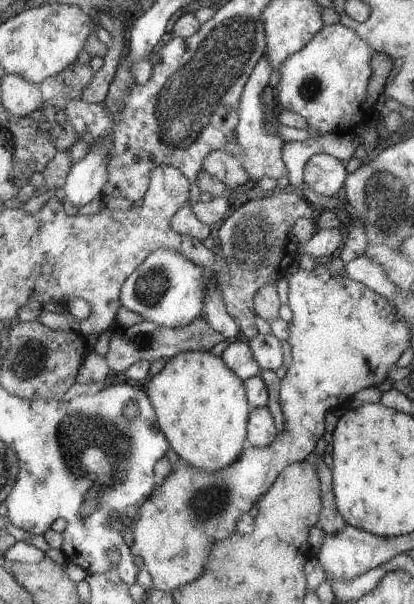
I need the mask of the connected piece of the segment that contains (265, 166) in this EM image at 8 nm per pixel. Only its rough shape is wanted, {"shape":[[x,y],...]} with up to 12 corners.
{"shape":[[266,53],[242,95],[238,144],[250,180],[288,173],[285,142],[268,127]]}

